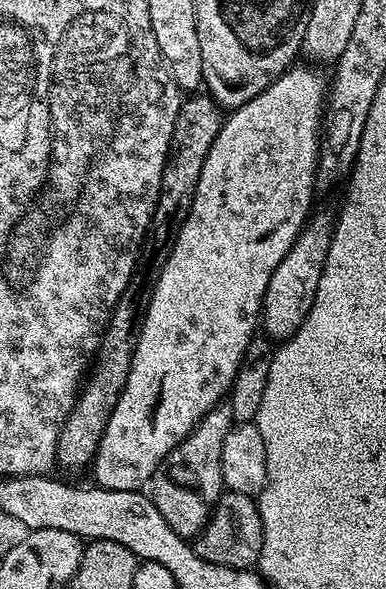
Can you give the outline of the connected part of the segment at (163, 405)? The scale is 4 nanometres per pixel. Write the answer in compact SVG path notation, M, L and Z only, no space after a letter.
M291 66L290 70L285 71L275 83L268 85L268 89L264 89L264 93L252 97L252 101L248 101L242 107L233 108L225 116L216 141L212 141L212 149L208 149L208 157L204 157L204 169L200 169L200 181L196 185L192 209L176 237L176 245L172 245L172 253L154 286L154 292L146 310L146 320L136 345L136 353L132 357L132 369L128 373L128 381L120 393L120 401L116 401L116 409L104 429L98 452L94 455L93 482L99 487L124 489L125 491L137 491L145 488L154 475L154 470L164 461L164 457L168 457L168 453L172 453L172 449L180 446L192 428L213 407L219 406L229 396L230 387L234 383L239 365L242 364L244 353L248 349L251 339L255 338L256 328L260 323L262 298L268 289L268 281L272 281L272 273L276 273L276 265L280 265L280 261L284 261L288 249L292 249L296 237L302 232L302 226L305 225L311 214L310 202L314 199L314 191L316 192L318 136L322 126L322 112L328 90L328 79L325 74L322 76L320 72L313 71L313 69L318 70L313 66L310 66L311 68L298 66Z

